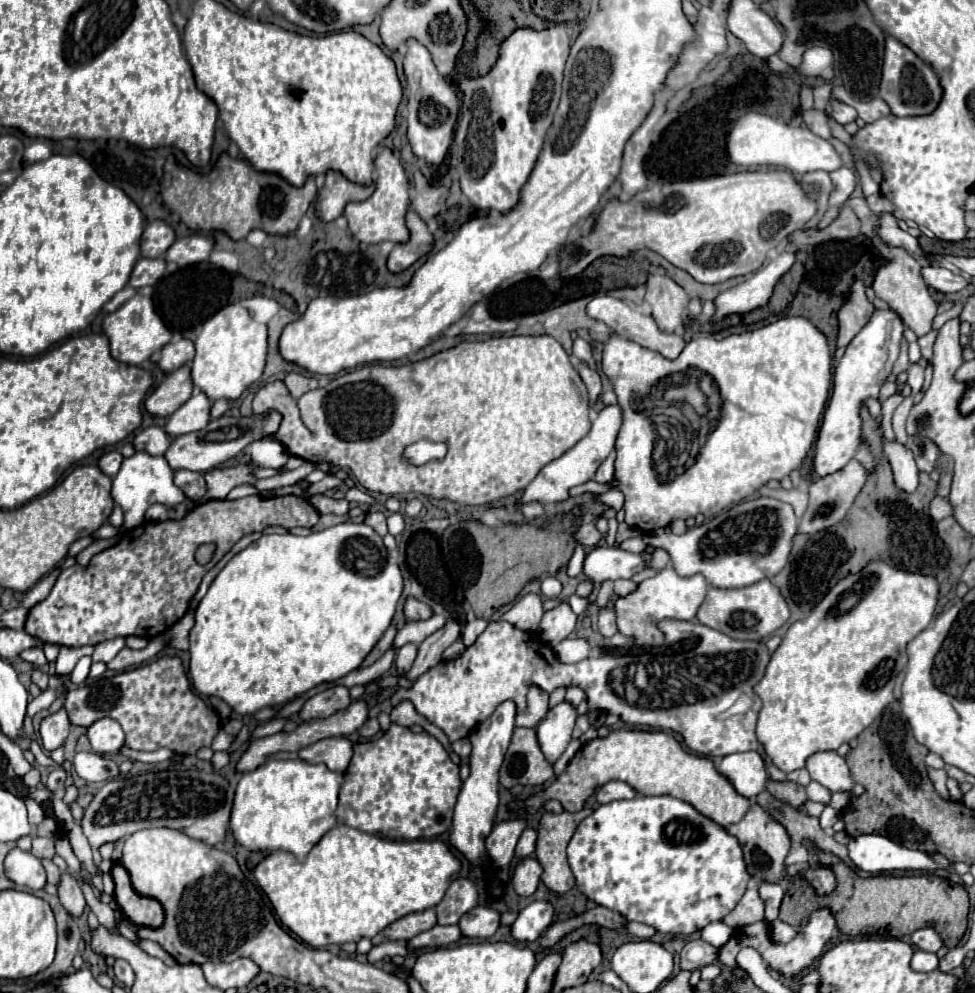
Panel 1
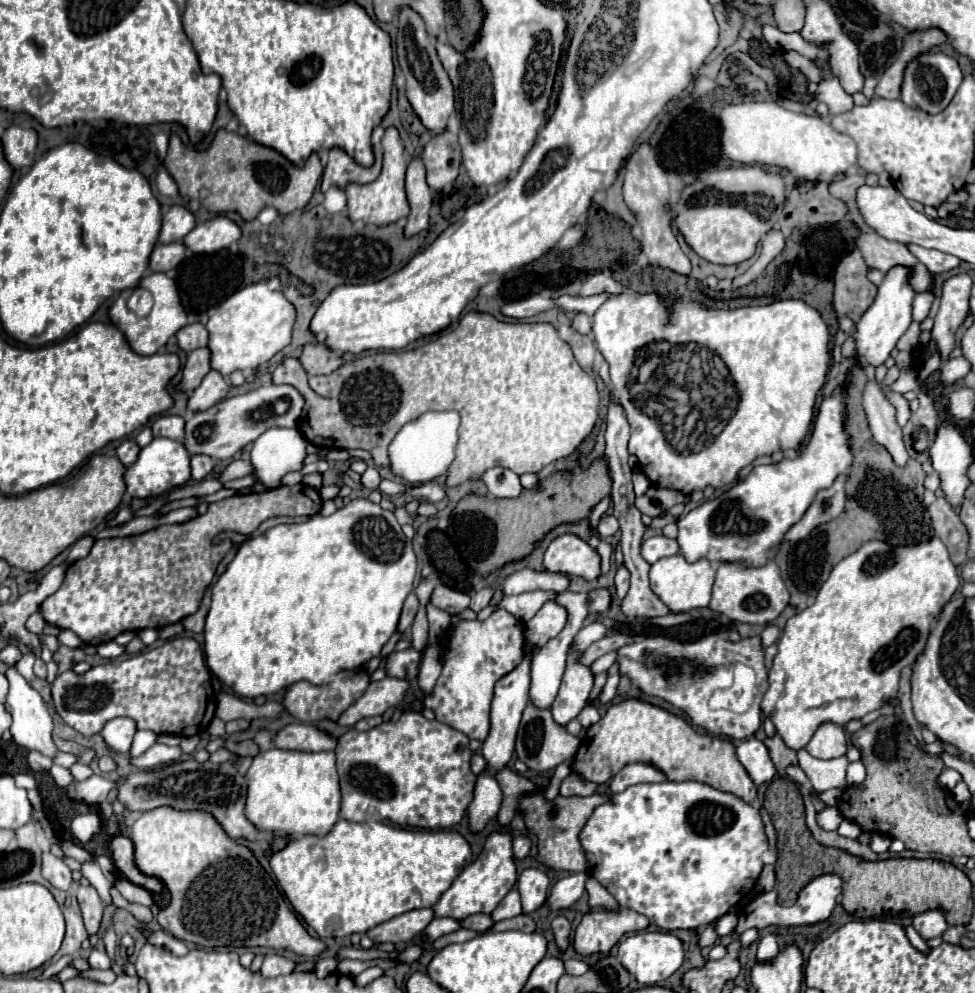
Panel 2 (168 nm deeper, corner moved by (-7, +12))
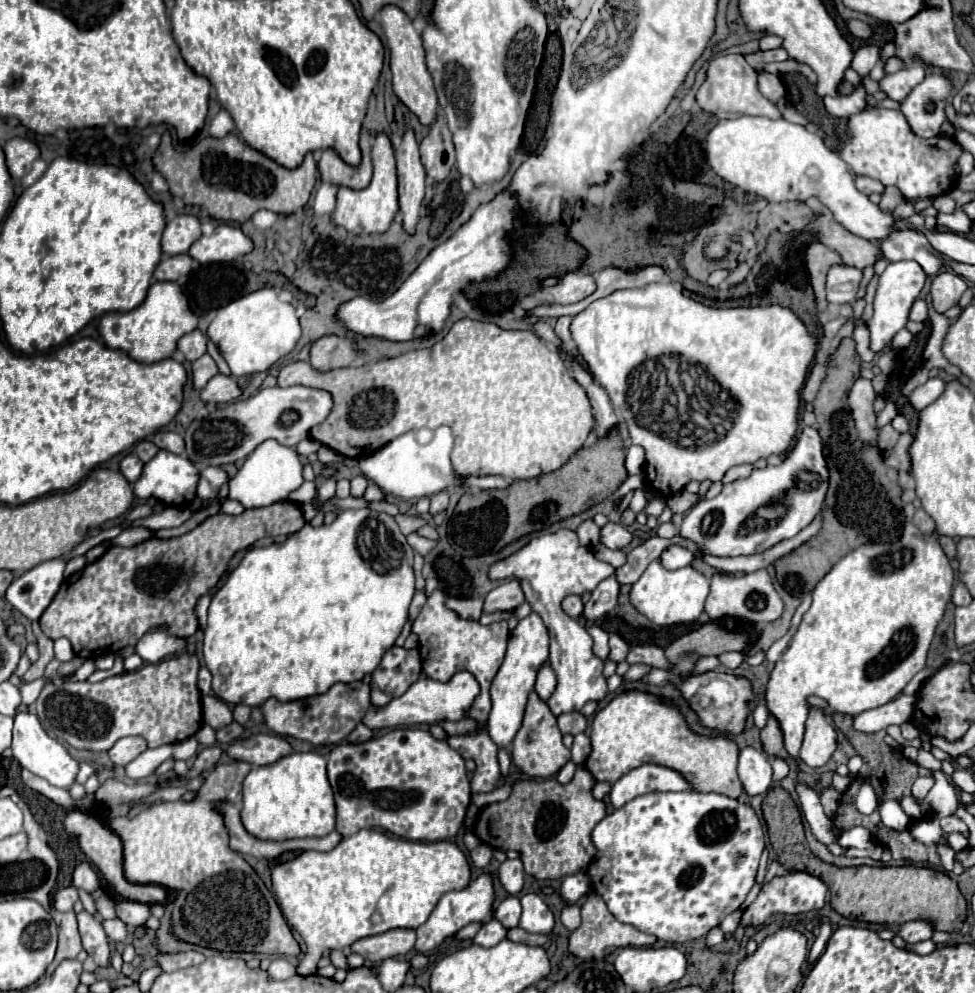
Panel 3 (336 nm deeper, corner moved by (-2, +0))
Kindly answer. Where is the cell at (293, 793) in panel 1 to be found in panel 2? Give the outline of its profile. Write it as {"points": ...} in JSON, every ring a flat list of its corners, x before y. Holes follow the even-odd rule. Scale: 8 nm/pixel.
{"points":[[271,748,253,758,247,770,247,818,259,830,287,834,327,834,339,820,341,792,335,770,335,752,293,752]]}

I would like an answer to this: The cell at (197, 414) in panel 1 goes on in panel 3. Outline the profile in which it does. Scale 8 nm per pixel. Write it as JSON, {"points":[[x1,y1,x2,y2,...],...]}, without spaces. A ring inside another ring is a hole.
{"points":[[216,374,200,392,202,402,214,402,214,404,226,404,228,400,234,400,240,396,240,388,234,378]]}

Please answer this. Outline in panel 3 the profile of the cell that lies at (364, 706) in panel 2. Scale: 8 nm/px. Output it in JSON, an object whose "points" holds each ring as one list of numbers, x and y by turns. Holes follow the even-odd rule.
{"points":[[458,672,452,676,450,682,430,680,428,676,420,676,402,696,390,700,386,706,370,706,362,724,368,728,396,728,396,726,410,726,410,724,436,724,440,720,462,720,464,710,472,704,478,696,480,686,470,672]]}

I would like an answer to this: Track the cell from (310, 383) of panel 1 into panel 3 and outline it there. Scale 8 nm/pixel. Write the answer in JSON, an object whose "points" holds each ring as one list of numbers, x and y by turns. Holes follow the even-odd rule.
{"points":[[324,336,316,340,310,348,310,364,318,372,330,372,334,368,346,368,350,362,358,360,358,352,352,342,340,336]]}

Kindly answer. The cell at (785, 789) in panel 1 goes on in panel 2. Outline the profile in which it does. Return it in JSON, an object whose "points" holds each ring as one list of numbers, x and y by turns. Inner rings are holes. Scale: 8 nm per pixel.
{"points":[[781,736,765,738,763,742,765,742,765,746,769,748,771,760,775,762,777,768,787,768,787,766,791,766,791,764,797,764,797,754,795,754,795,750,787,748,785,742,781,740]]}

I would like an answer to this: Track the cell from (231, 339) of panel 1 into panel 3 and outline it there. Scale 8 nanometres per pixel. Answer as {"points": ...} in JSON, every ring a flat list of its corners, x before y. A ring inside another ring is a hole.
{"points":[[262,288,219,308,206,334,228,362,232,376,240,378,264,372,292,352,300,338,300,322,292,304,280,302,274,288]]}

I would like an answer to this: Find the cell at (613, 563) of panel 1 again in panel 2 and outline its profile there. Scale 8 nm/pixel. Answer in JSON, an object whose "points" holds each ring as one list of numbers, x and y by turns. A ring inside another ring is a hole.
{"points":[[653,536,649,540,645,540,641,544,641,556,653,564,655,560,659,558,665,558,665,556,673,556,679,552,679,544,677,540,673,538,667,538,667,536]]}

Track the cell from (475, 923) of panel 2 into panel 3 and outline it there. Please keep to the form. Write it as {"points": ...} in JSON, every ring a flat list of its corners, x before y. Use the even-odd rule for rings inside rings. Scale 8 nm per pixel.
{"points":[[492,918,488,924,484,924,478,930,478,934,472,938,472,942,478,946,494,946,504,938,506,938,506,928,496,918]]}

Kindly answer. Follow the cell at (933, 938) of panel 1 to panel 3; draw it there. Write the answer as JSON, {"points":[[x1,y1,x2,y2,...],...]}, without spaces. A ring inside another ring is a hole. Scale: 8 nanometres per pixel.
{"points":[[924,920,906,922,898,930,898,936,902,936,908,944,916,944,916,942,922,942,922,940,930,940,932,934,934,934,932,924,930,922,924,922]]}

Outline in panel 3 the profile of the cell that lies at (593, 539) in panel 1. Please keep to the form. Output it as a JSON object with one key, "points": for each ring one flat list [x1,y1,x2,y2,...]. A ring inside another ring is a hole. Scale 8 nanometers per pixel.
{"points":[[608,522,600,532,600,542,612,550,624,548,626,544,630,544,630,540,632,540,632,532,616,522]]}

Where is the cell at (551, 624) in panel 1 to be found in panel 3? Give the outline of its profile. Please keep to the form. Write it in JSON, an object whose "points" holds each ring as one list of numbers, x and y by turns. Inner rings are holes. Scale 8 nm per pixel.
{"points":[[532,612,528,618,522,618,518,622,518,626,510,632,506,658,504,658,496,678,492,680,492,688,490,688,492,710,490,710,490,718,488,718,488,734,496,742,498,748,510,748,510,744,522,724,528,694,534,690,536,672,542,666,542,662,548,658,548,648,550,648,548,628,542,624,542,618,536,612]]}

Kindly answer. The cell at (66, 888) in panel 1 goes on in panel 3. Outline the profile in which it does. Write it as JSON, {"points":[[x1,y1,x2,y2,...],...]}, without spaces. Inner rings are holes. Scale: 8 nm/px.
{"points":[[82,910,78,914,78,926,80,926,80,936,82,936,84,950,94,958,94,962,98,966,110,966,108,936,106,936,102,924,96,920,96,916]]}

